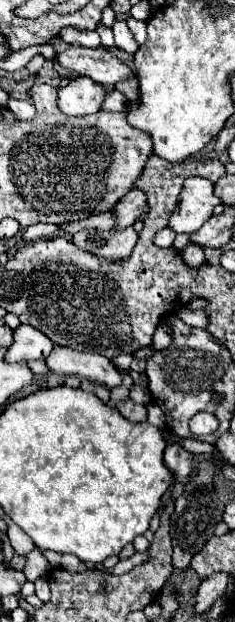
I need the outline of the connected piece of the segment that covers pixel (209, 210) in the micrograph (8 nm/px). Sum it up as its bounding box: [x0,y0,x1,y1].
[169,177,219,233]

